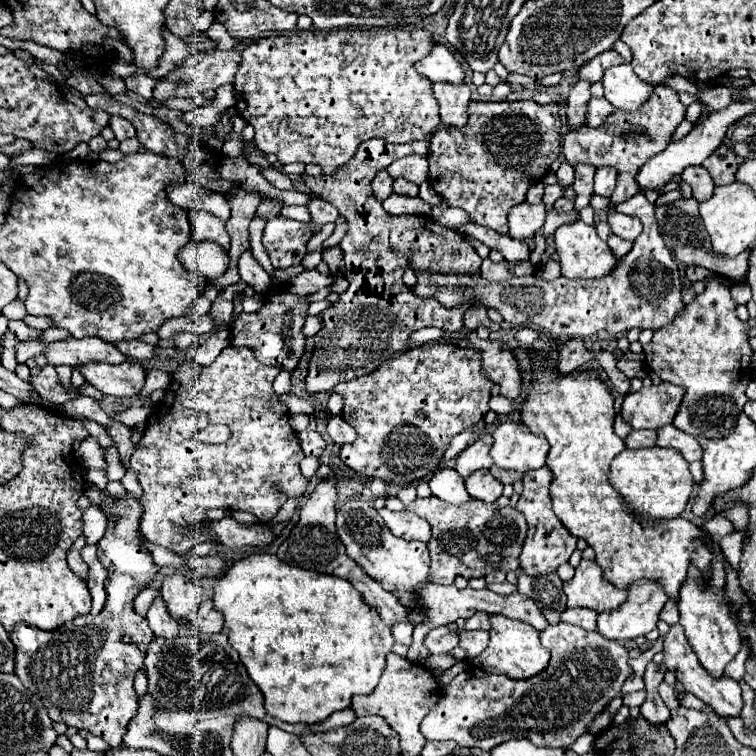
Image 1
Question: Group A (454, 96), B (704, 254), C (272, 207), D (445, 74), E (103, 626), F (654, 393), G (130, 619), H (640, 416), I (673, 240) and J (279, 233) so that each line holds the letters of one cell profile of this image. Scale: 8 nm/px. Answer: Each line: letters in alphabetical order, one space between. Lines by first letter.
A
B I
C
D
E G
F H
J

